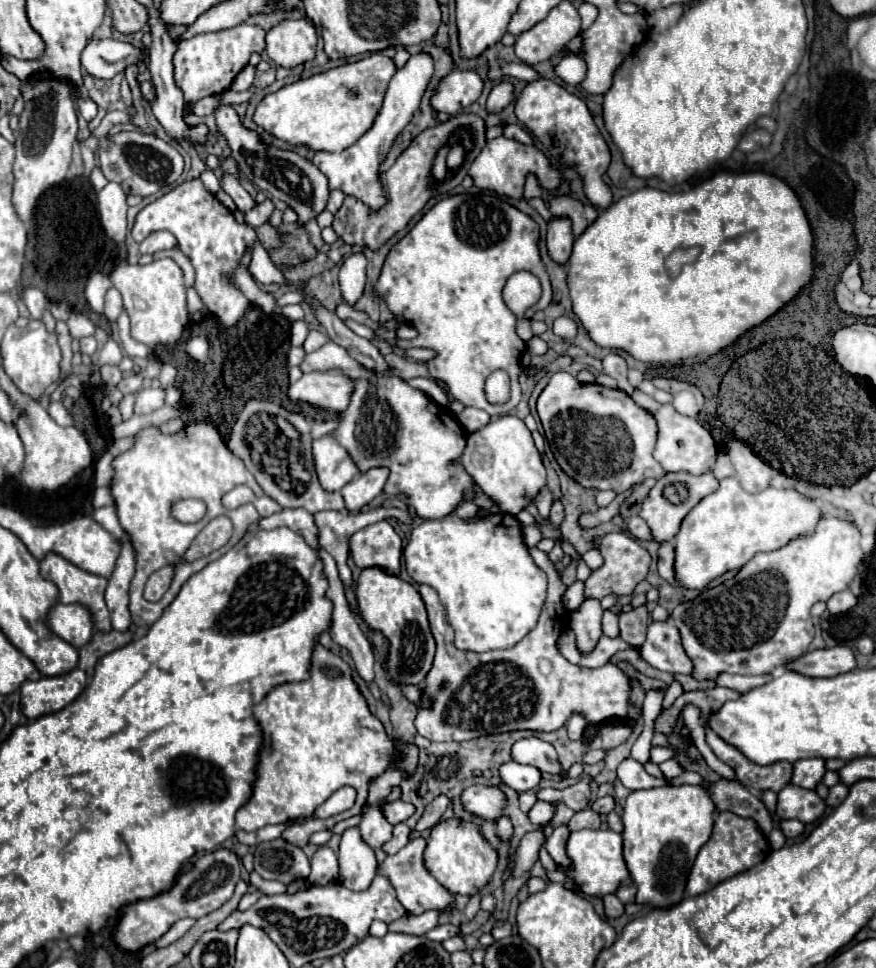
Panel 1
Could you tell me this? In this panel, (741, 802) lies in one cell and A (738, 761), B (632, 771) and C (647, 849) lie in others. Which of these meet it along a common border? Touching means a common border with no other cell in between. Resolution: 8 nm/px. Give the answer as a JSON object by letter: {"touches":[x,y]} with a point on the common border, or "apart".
{"A":{"touches":[748,788]},"B":"apart","C":{"touches":[711,799]}}

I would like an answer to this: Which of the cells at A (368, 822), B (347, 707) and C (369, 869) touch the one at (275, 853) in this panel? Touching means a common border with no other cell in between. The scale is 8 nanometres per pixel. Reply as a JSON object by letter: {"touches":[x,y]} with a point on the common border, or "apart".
{"A":"apart","B":{"touches":[290,842]},"C":"apart"}

